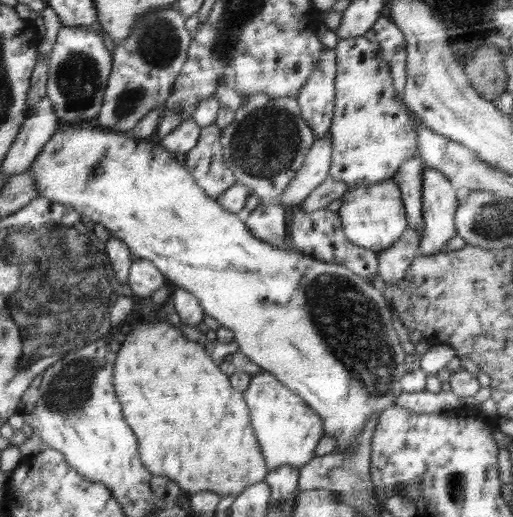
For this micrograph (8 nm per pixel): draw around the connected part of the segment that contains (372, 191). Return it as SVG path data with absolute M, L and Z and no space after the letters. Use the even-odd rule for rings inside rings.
M386 179L370 186L348 190L340 199L342 200L342 205L338 209L338 215L340 220L342 220L342 228L346 238L354 245L370 249L372 252L382 252L396 244L409 229L400 188L391 179Z

